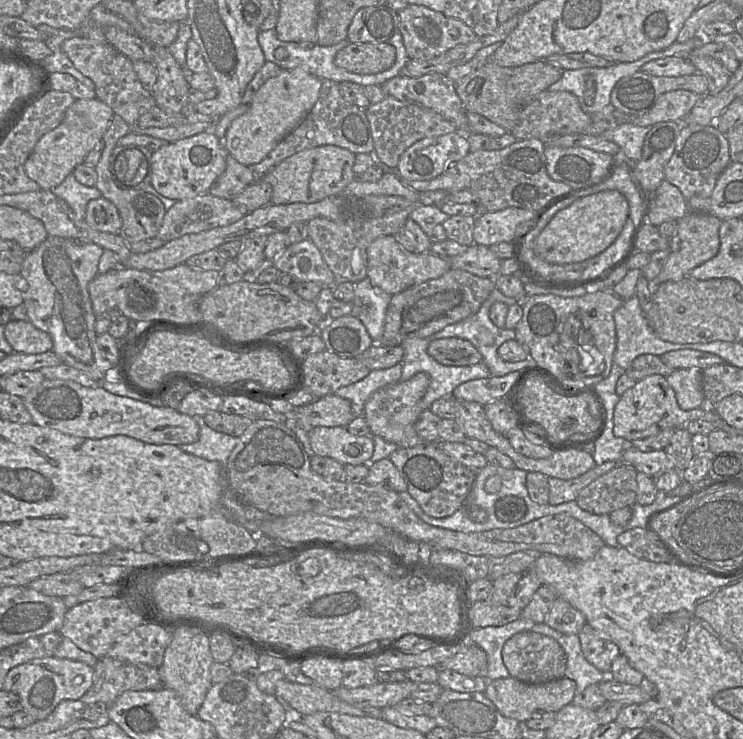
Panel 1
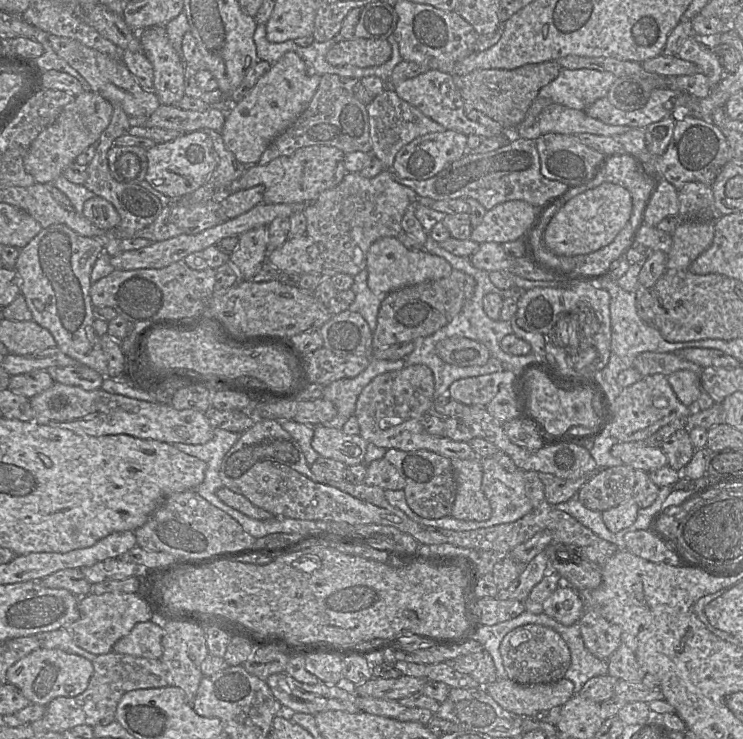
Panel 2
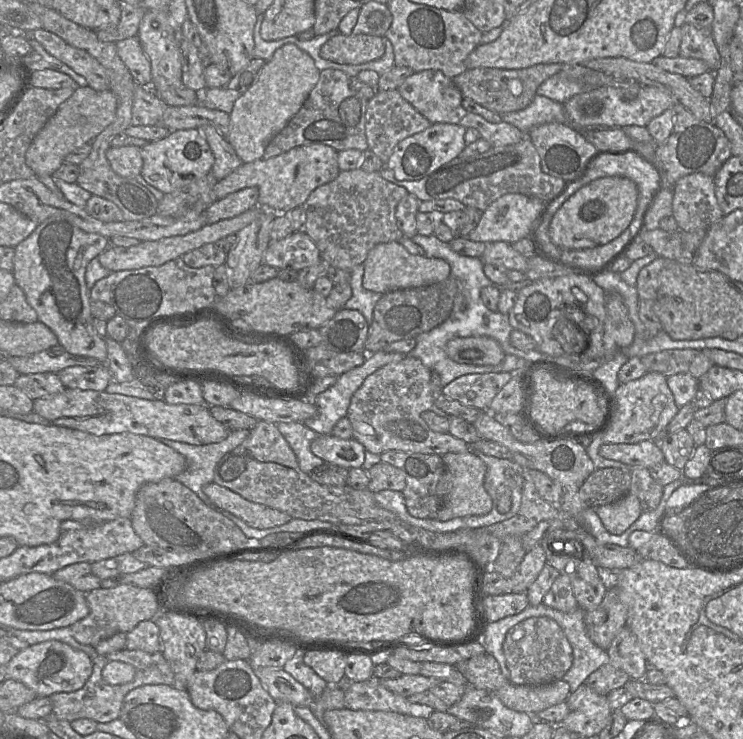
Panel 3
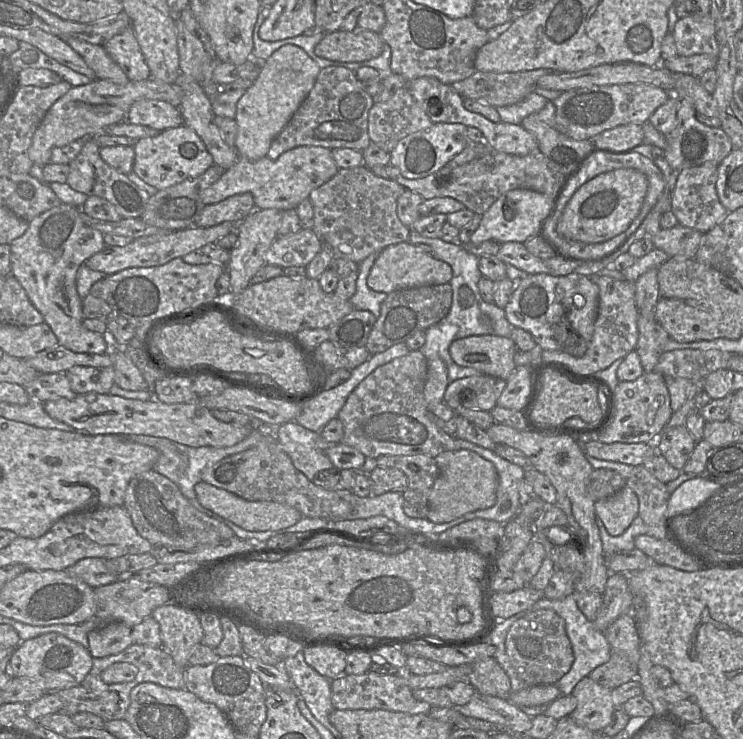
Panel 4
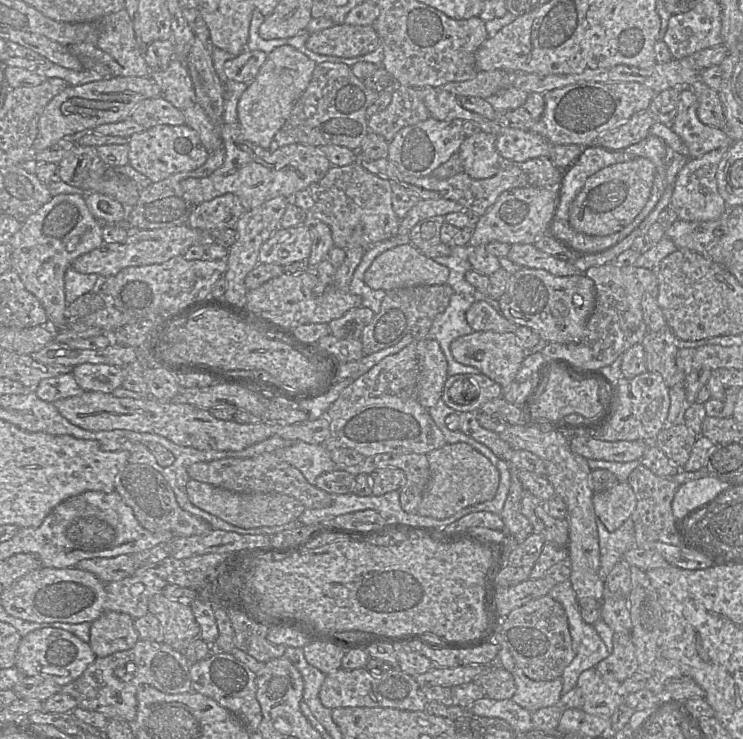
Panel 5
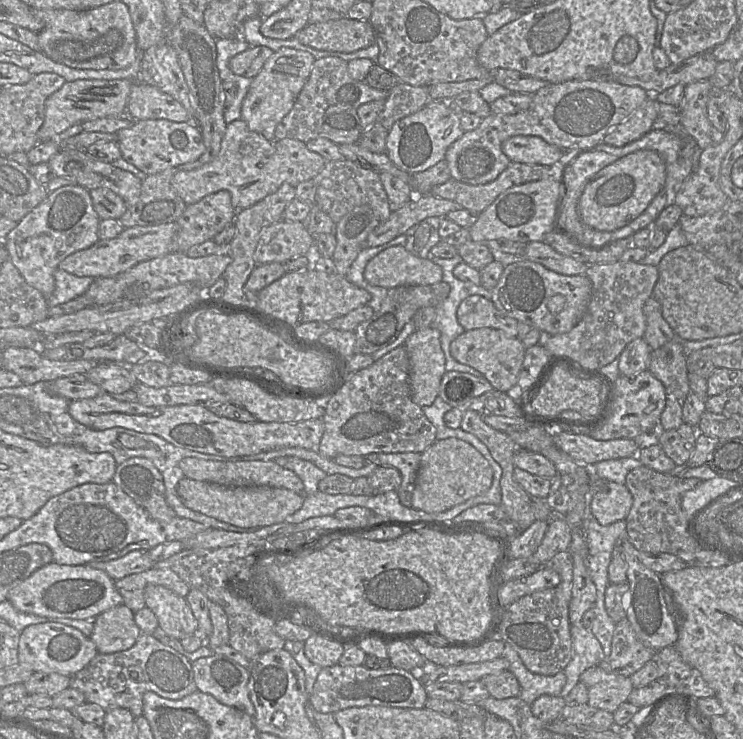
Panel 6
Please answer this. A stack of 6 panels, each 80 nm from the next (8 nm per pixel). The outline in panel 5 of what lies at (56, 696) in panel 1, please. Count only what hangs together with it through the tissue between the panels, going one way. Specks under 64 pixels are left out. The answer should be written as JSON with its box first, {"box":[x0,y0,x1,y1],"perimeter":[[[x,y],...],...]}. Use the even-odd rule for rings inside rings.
{"box":[15,627,96,686],"perimeter":[[[47,627],[31,631],[21,638],[15,666],[25,676],[40,675],[51,678],[59,686],[65,686],[76,680],[96,658],[89,643],[66,630]]]}

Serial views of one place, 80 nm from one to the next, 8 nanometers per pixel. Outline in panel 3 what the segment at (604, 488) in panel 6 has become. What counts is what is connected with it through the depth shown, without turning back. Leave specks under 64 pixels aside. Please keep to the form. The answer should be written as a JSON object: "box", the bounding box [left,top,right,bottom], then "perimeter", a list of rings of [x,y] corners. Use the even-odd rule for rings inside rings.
{"box":[595,493,641,535],"perimeter":[[[633,493],[611,504],[595,507],[604,527],[613,535],[624,533],[641,515],[640,501]]]}

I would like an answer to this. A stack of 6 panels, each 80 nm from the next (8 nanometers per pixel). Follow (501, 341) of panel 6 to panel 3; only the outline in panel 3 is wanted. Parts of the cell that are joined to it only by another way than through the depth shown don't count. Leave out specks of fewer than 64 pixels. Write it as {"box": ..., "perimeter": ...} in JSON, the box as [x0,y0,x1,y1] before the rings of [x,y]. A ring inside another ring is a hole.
{"box":[445,336,506,366],"perimeter":[[[487,336],[455,337],[445,346],[446,354],[459,364],[495,366],[506,354],[500,344]]]}

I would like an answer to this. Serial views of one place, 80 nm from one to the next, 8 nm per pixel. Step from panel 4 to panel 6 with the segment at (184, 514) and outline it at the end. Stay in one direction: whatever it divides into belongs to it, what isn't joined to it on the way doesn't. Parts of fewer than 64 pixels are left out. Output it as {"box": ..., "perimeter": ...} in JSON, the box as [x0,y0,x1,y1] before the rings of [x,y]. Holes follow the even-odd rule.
{"box":[113,457,177,522],"perimeter":[[[132,457],[119,464],[113,482],[153,519],[169,522],[177,516],[165,499],[163,477],[149,459]]]}

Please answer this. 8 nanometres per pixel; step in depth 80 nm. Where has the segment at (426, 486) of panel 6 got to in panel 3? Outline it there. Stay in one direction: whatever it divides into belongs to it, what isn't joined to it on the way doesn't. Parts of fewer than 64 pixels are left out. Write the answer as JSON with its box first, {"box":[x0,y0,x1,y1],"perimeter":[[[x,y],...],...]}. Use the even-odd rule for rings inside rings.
{"box":[436,451,493,521],"perimeter":[[[472,451],[466,453],[447,453],[442,455],[445,473],[437,486],[437,494],[443,501],[436,520],[448,521],[458,517],[488,514],[493,500],[484,487],[487,472],[485,463]]]}

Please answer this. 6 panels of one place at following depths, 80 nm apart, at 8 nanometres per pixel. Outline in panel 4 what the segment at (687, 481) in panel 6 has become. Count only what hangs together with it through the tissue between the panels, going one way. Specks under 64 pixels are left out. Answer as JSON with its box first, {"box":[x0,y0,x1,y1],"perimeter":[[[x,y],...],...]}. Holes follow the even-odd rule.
{"box":[627,465,670,539],"perimeter":[[[639,465],[634,467],[627,479],[627,486],[638,497],[638,516],[647,525],[647,535],[666,539],[663,521],[670,499],[667,484],[659,481],[643,465]]]}

